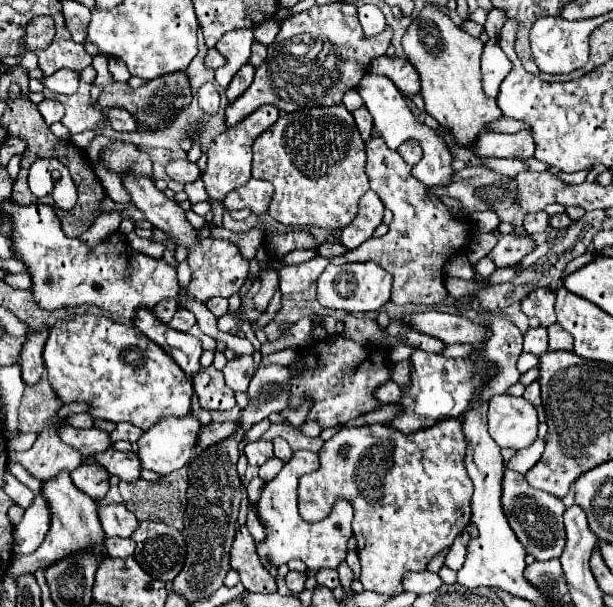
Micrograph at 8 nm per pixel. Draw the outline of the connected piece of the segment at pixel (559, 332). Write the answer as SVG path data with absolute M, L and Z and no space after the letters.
M558 323L548 327L548 335L550 335L550 343L548 349L550 351L572 351L572 335L568 331L564 331Z

